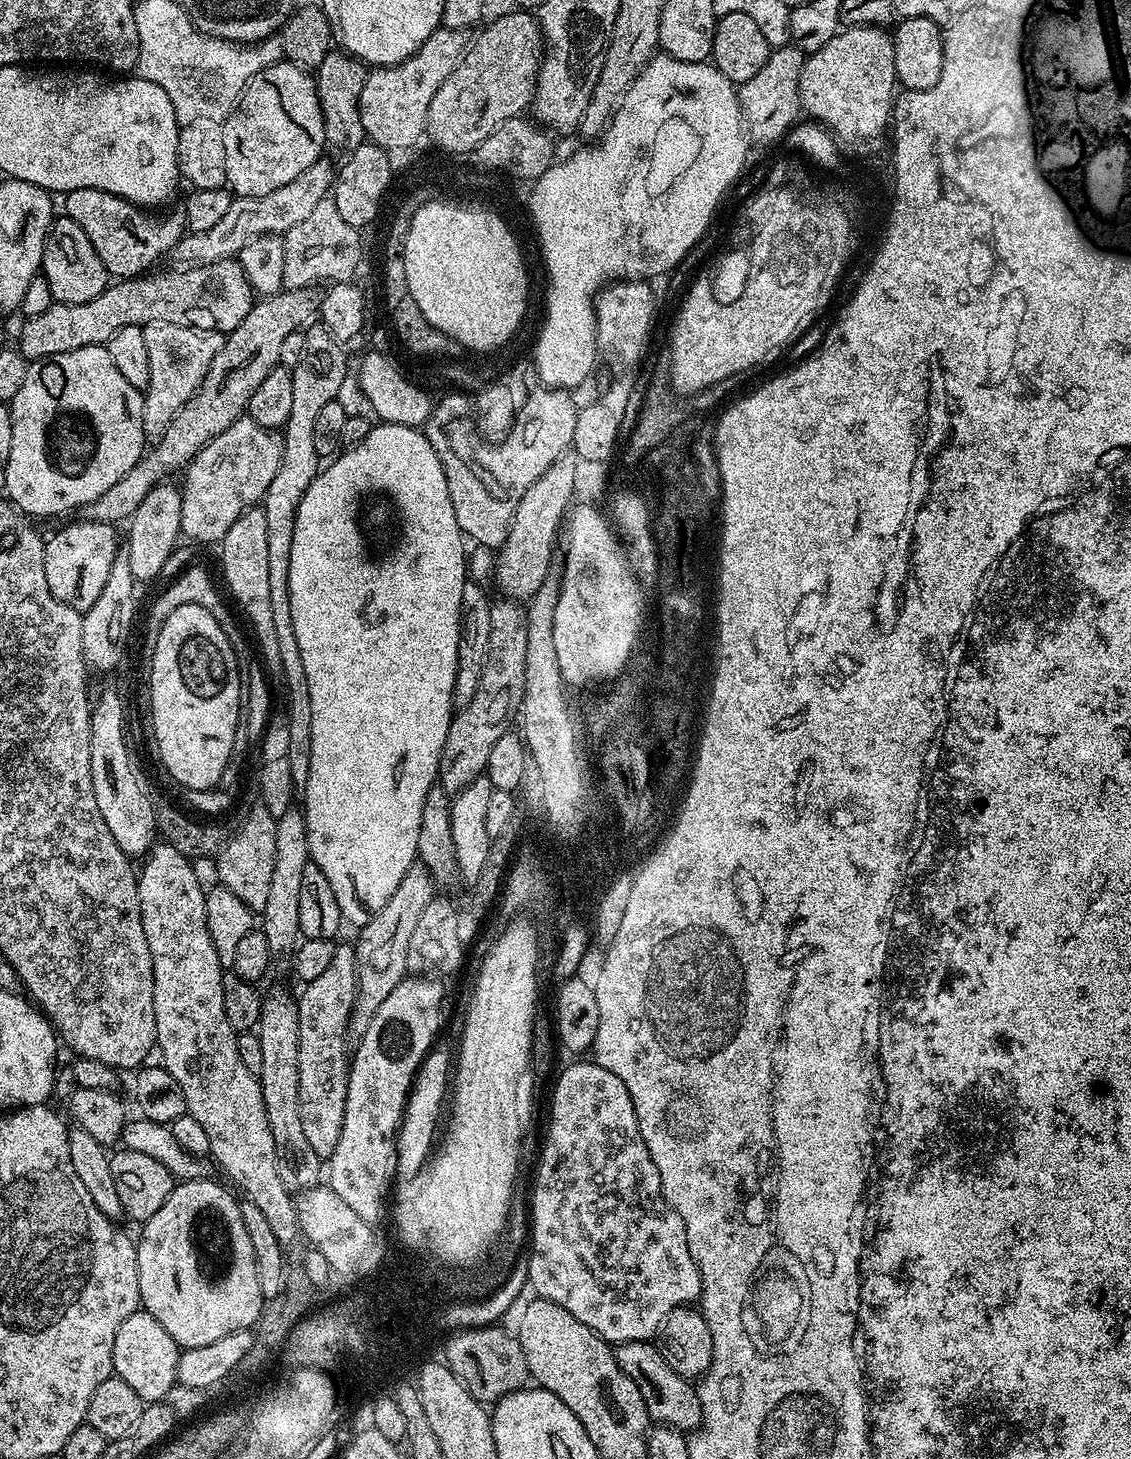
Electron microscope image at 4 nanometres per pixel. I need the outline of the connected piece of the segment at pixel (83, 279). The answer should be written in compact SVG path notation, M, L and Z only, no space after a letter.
M67 214L57 215L52 221L44 247L42 275L50 282L50 294L57 304L90 302L90 298L98 298L110 283L106 266L102 266L102 258L98 258L98 250L94 250L94 242L86 238L86 230Z

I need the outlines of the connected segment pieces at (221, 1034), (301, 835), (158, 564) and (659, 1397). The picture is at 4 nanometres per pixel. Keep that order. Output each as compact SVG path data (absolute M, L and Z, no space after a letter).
M160 842L143 857L136 885L142 914L142 930L146 934L146 946L150 946L150 958L154 970L154 1022L156 1023L156 1048L162 1059L162 1067L182 1086L186 1098L187 1115L198 1118L206 1138L210 1138L208 1152L215 1167L221 1168L244 1191L243 1199L258 1206L274 1230L274 1238L282 1246L301 1239L300 1217L296 1214L293 1193L278 1174L278 1158L274 1146L274 1134L270 1134L270 1122L266 1119L266 1102L262 1102L260 1081L246 1070L238 1054L238 1033L226 1022L226 1010L222 1010L222 978L225 969L220 967L218 950L210 942L210 930L206 926L206 902L194 878L192 860L183 856L174 846Z
M293 806L286 810L276 821L276 853L274 854L274 875L270 878L270 891L266 897L266 906L262 913L262 930L266 934L266 942L270 942L273 957L280 958L283 952L291 953L301 939L300 923L298 922L298 898L300 897L302 870L310 862L308 854L308 831L304 821L304 813L299 807Z
M161 482L146 494L139 503L130 520L127 521L128 549L126 555L130 562L132 579L137 582L152 580L168 564L172 551L176 548L176 539L181 539L180 523L182 522L182 492L171 482Z
M647 1340L615 1345L618 1366L638 1386L648 1407L648 1415L657 1425L667 1426L688 1434L699 1425L702 1406L697 1385L682 1374L670 1370L666 1358L662 1358L659 1347Z

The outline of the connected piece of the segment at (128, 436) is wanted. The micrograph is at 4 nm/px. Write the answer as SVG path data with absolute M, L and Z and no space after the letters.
M103 344L82 346L66 354L50 354L29 363L28 373L18 394L10 401L12 437L10 458L2 470L7 499L21 513L56 516L71 508L80 510L105 494L122 479L146 452L144 398L141 389L130 386L118 366L114 366Z

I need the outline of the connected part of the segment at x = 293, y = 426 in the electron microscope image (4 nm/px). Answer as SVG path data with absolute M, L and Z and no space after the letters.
M312 326L304 332L302 358L291 369L294 395L290 398L290 418L282 429L282 462L262 501L266 514L266 558L270 562L270 606L274 609L274 634L278 634L279 675L284 676L284 688L288 691L288 741L282 752L288 757L290 774L294 774L294 782L300 790L306 786L310 770L312 715L310 682L306 682L306 666L302 666L302 654L298 654L298 638L294 638L294 622L290 614L290 546L294 542L298 502L302 502L302 494L306 494L310 482L322 467L322 457L314 450L314 426L318 423L318 414L326 407L326 402L337 399L342 380L350 374L344 348L345 345L322 326Z

